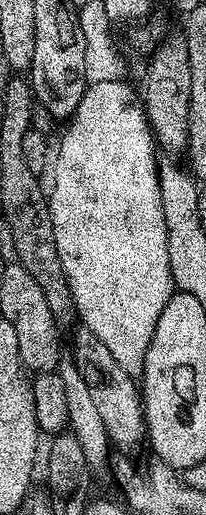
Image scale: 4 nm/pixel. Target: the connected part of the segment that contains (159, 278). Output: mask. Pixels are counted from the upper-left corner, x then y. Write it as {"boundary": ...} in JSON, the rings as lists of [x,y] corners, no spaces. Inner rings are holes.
{"boundary":[[[122,79],[105,81],[100,84],[89,84],[79,107],[75,109],[72,118],[69,120],[70,128],[62,135],[62,144],[57,144],[54,161],[54,184],[49,184],[48,198],[50,201],[50,212],[52,213],[52,229],[56,233],[56,253],[60,257],[62,272],[66,274],[66,283],[70,287],[70,292],[74,298],[74,310],[77,318],[104,345],[108,348],[108,353],[116,357],[120,369],[124,369],[128,374],[138,377],[144,369],[144,357],[148,353],[148,345],[152,341],[152,333],[156,333],[156,321],[160,321],[160,313],[164,313],[164,305],[175,293],[174,278],[172,269],[168,265],[168,228],[164,225],[164,205],[160,205],[160,181],[158,180],[158,168],[160,159],[154,156],[156,150],[156,140],[150,123],[146,118],[146,110],[143,107],[143,100],[139,92],[133,91]]]}

